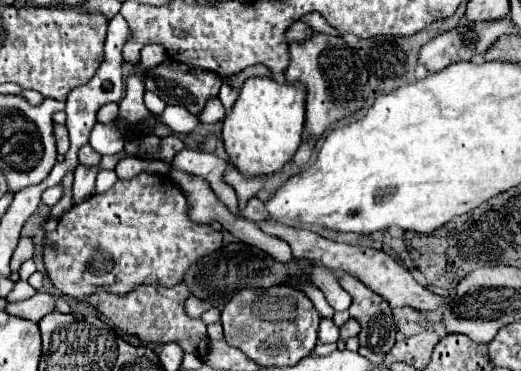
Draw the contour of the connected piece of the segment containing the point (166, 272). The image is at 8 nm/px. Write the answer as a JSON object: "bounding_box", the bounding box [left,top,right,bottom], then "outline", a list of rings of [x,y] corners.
{"bounding_box":[45,173,221,299],"outline":[[[141,173],[129,181],[119,179],[109,191],[91,195],[61,215],[57,229],[45,237],[45,267],[53,285],[69,297],[83,299],[85,295],[91,295],[95,287],[105,287],[117,295],[125,295],[141,283],[165,287],[181,283],[185,269],[193,265],[193,261],[217,251],[221,243],[221,231],[191,221],[187,197],[167,175]]]}

